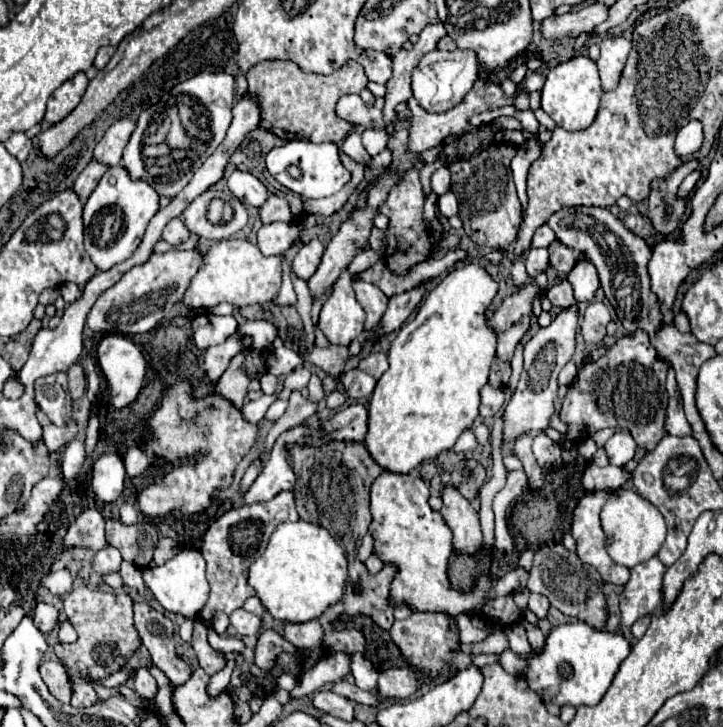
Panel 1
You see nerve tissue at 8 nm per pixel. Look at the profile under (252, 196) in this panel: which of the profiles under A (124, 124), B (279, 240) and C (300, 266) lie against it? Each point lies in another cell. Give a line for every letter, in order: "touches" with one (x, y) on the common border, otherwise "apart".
A: apart
B: apart
C: apart

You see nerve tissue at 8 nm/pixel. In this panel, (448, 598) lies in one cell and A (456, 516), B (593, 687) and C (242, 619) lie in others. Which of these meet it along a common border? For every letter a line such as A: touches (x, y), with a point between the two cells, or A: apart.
A: touches (450, 530)
B: touches (511, 623)
C: apart

